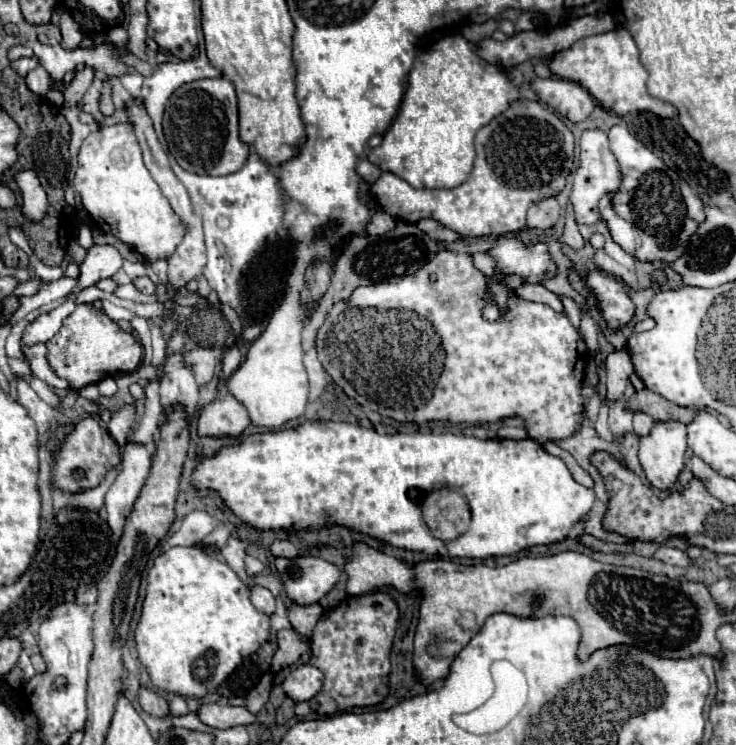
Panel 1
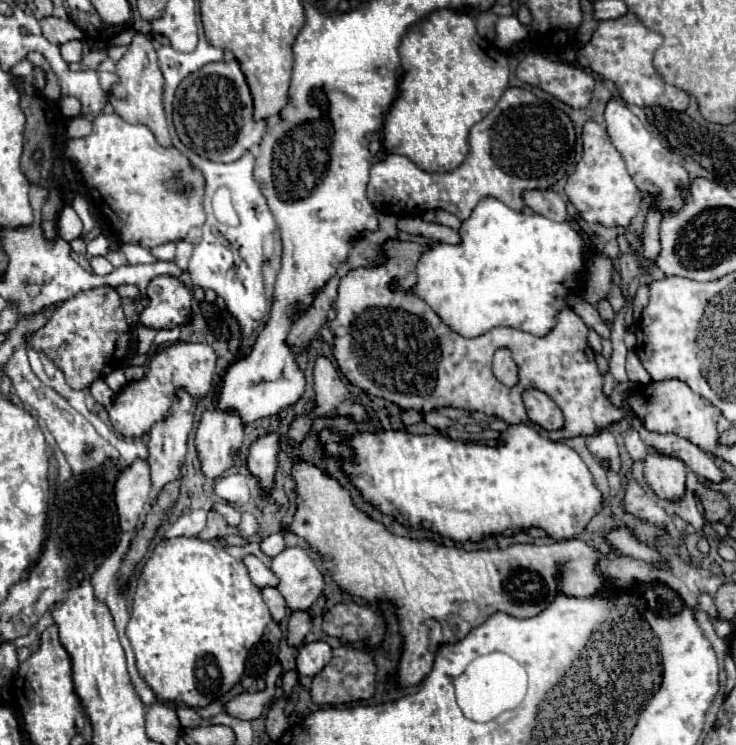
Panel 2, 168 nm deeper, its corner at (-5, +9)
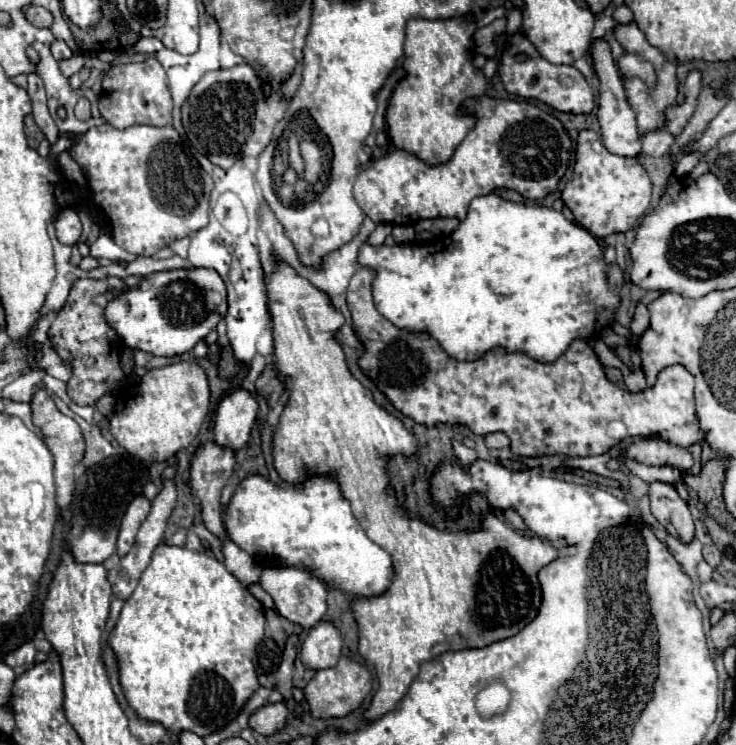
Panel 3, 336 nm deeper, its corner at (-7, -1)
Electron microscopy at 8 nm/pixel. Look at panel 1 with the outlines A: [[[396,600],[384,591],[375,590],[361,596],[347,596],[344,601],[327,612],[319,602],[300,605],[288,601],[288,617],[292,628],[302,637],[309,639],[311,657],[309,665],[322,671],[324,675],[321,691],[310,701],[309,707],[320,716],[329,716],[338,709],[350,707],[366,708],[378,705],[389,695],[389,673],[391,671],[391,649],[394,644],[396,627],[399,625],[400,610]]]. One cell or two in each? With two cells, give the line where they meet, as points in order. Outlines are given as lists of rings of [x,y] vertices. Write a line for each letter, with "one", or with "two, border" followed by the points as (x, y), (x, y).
A: two, border (325, 612), (315, 622), (309, 640)

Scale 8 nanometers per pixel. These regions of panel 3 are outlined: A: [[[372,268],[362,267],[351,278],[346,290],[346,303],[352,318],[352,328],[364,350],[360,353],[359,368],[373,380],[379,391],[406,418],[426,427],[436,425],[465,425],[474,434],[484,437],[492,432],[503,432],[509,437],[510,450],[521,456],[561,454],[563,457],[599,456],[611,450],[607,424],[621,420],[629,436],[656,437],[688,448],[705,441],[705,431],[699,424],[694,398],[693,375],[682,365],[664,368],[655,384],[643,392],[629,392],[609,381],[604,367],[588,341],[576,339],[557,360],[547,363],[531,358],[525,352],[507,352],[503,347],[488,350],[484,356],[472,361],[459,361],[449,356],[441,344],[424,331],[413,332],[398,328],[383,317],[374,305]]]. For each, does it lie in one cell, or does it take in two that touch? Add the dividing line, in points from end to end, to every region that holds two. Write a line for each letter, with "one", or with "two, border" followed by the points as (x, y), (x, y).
A: one

